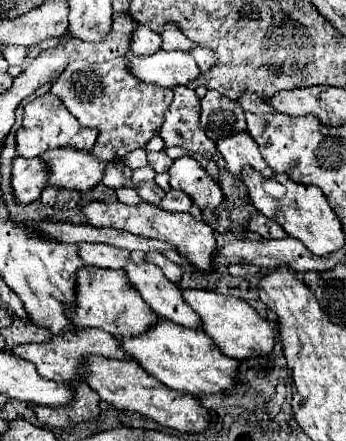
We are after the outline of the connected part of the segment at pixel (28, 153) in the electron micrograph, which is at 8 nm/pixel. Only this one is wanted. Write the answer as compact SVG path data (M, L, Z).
M47 92L45 96L39 96L25 106L23 124L17 130L17 154L23 158L35 158L35 156L43 154L45 150L59 148L59 146L73 146L79 150L91 150L95 140L97 140L97 130L81 126L77 122L77 118L65 108L65 104L57 96Z

